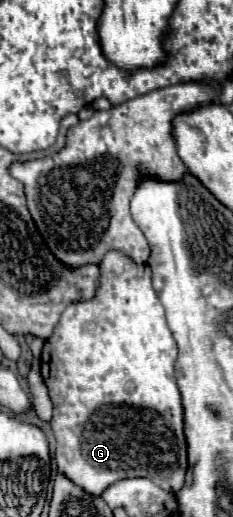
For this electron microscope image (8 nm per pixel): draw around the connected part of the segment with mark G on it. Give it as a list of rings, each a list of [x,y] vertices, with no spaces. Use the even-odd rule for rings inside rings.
[[[106,254],[104,262],[100,264],[100,274],[102,274],[102,284],[96,292],[96,296],[92,300],[84,300],[84,302],[76,302],[70,304],[58,326],[54,328],[54,334],[44,342],[42,348],[42,356],[40,356],[40,370],[42,370],[42,378],[48,386],[50,392],[50,400],[54,404],[54,418],[52,418],[52,430],[56,436],[56,462],[58,468],[78,486],[82,486],[84,490],[88,490],[88,494],[100,496],[104,492],[104,488],[108,488],[110,484],[114,484],[116,480],[122,478],[150,478],[150,480],[166,480],[164,484],[158,484],[162,488],[168,488],[170,492],[178,492],[184,486],[184,478],[186,478],[186,470],[188,470],[188,452],[186,452],[186,436],[184,436],[184,408],[182,408],[182,396],[176,384],[176,376],[174,376],[174,364],[178,358],[178,346],[176,340],[166,324],[166,316],[164,316],[164,308],[160,304],[160,298],[156,294],[156,290],[152,288],[152,274],[150,268],[146,264],[134,264],[128,262],[128,258],[124,258],[124,254]]]

